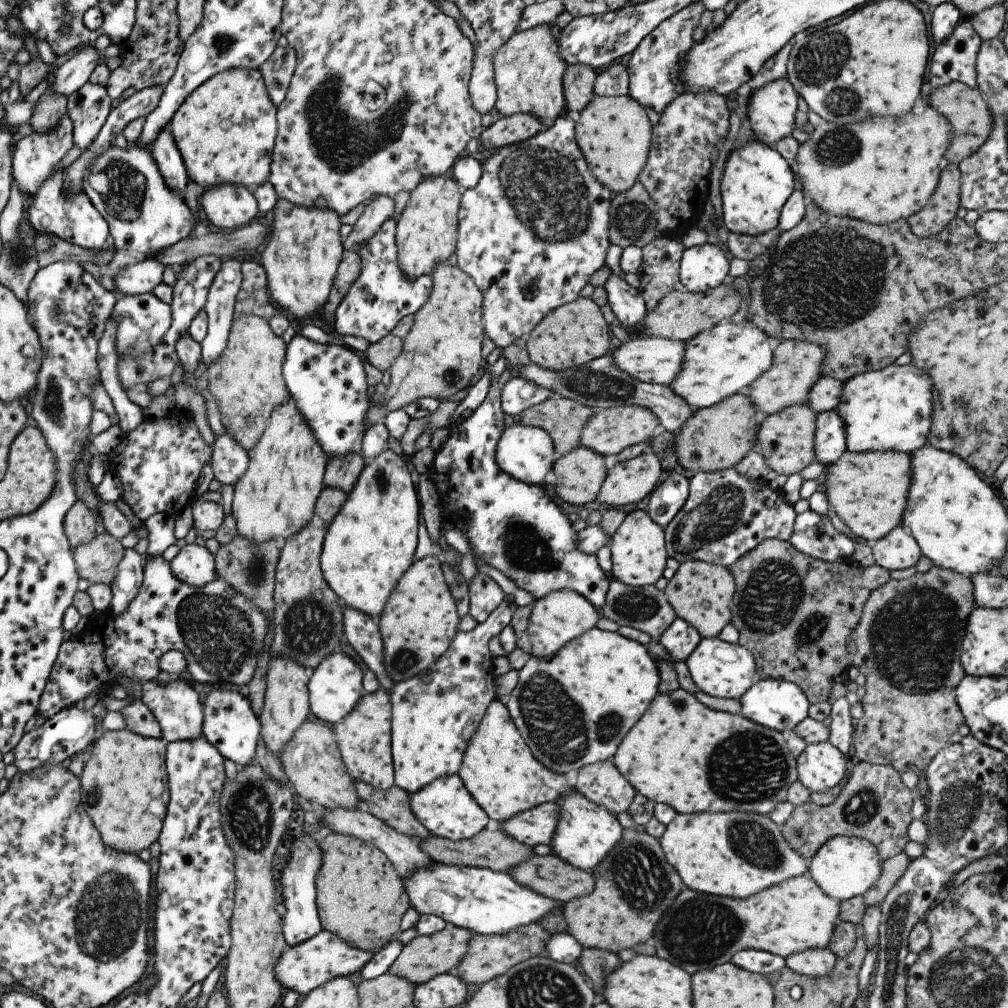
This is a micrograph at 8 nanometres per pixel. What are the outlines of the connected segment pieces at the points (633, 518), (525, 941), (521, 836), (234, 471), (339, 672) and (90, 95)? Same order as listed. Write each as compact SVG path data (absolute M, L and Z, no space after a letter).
M635 509L626 513L617 530L610 536L611 578L632 587L653 585L662 576L668 559L664 529L654 523L643 510Z
M537 923L517 927L513 931L494 935L480 935L471 933L466 944L466 951L462 959L452 968L457 977L465 984L483 984L496 976L502 975L507 968L517 962L523 962L531 957L544 954L544 946L551 935Z
M545 802L502 820L499 830L528 847L549 844L557 824L559 806Z
M225 431L214 436L210 452L210 466L218 485L235 484L248 465L248 452Z
M334 650L308 673L308 707L310 716L329 724L338 723L365 692L362 689L362 673L358 665L345 653Z
M87 81L66 98L66 115L72 120L72 144L85 150L111 108L111 99L104 85Z

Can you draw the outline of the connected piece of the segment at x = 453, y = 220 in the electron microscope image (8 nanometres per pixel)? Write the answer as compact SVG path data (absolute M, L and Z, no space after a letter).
M443 174L423 179L409 193L409 201L396 219L394 232L398 265L406 277L430 275L435 263L442 263L453 254L461 196L458 188L455 179Z

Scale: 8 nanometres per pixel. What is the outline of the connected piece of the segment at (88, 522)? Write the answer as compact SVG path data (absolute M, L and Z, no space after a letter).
M76 499L65 513L63 532L71 549L89 542L97 533L96 516L82 500Z

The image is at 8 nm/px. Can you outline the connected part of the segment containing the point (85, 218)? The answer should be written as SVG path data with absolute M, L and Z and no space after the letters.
M65 169L52 170L49 178L30 196L31 202L27 208L27 222L33 226L38 234L55 235L61 240L72 242L74 245L94 250L103 250L108 245L108 224L89 202L83 191L66 195L61 185Z

